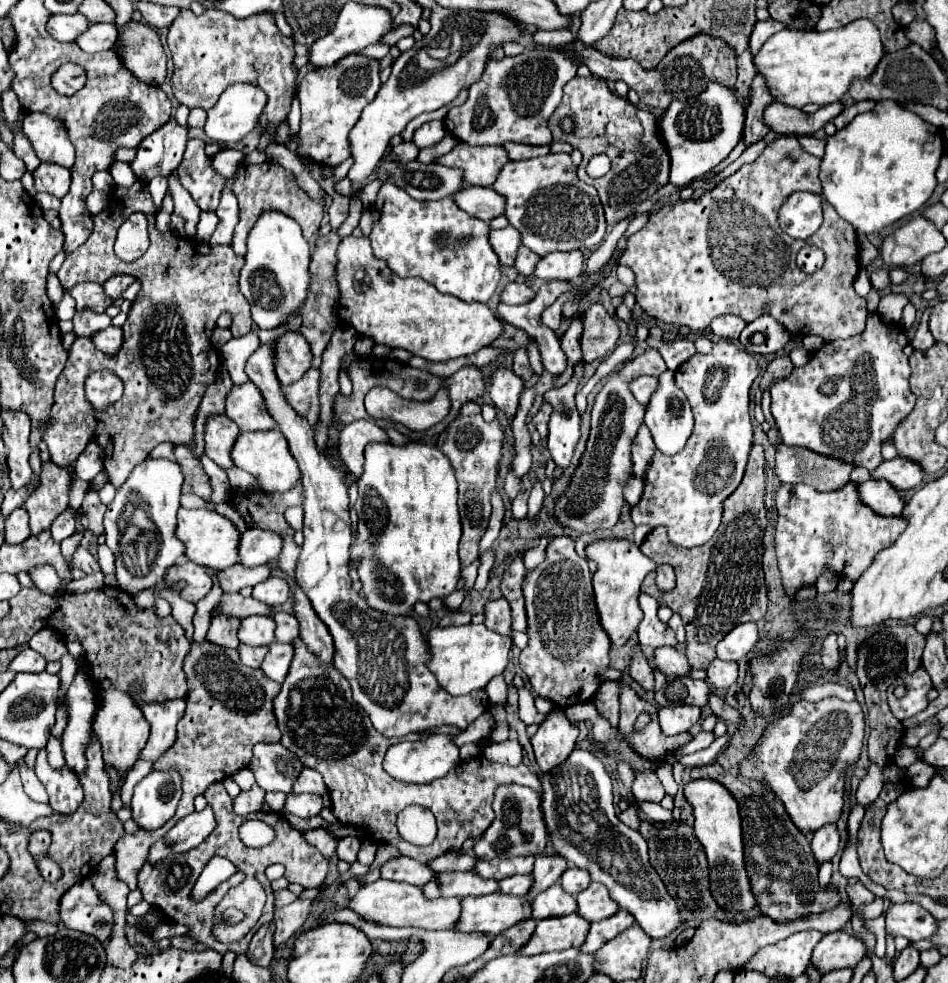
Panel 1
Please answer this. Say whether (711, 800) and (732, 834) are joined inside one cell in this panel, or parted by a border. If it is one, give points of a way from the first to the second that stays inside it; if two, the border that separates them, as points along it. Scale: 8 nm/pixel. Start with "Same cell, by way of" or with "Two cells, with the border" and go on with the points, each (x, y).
Same cell, by way of (719, 816)

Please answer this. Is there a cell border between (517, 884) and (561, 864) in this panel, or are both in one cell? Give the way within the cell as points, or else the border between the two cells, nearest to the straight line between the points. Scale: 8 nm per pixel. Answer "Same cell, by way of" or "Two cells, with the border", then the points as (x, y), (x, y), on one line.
Two cells, with the border (525, 898), (525, 896), (528, 895), (528, 893), (530, 892), (530, 889), (534, 886), (534, 876), (531, 874)

